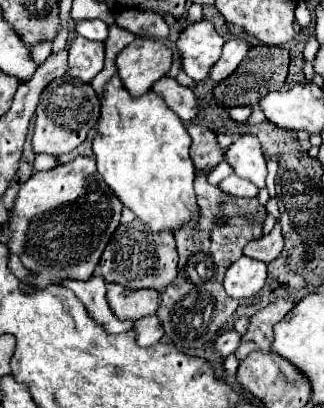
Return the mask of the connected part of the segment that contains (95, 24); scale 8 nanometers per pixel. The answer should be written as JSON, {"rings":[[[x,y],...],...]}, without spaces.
{"rings":[[[82,19],[76,23],[76,33],[86,39],[104,41],[108,37],[108,25],[102,19]]]}

